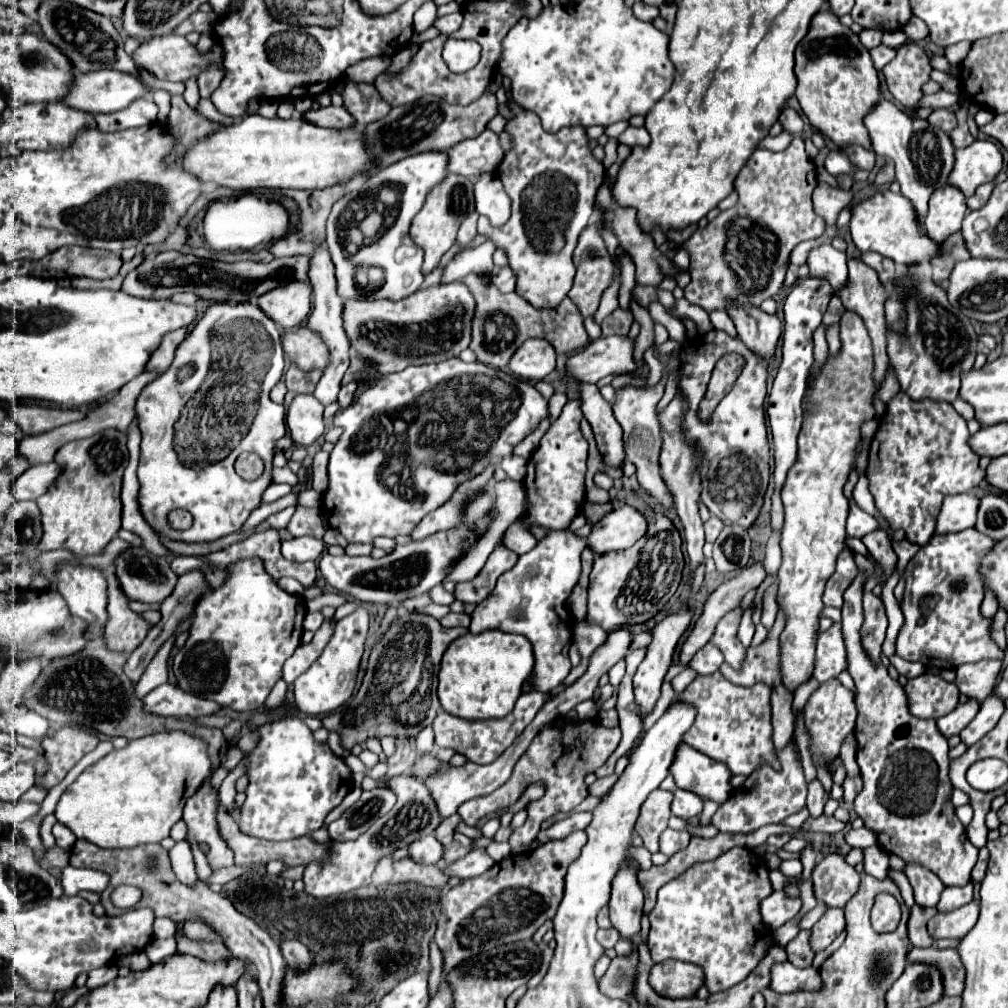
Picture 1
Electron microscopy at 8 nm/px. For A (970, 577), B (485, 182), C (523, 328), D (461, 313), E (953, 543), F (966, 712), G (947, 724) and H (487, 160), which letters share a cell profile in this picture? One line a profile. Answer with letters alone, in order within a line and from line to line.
A E
B
C
D
F G
H

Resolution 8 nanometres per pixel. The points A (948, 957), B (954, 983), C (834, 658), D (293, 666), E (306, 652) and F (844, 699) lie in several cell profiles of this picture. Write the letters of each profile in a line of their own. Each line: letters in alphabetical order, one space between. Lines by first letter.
A B
C
D E
F

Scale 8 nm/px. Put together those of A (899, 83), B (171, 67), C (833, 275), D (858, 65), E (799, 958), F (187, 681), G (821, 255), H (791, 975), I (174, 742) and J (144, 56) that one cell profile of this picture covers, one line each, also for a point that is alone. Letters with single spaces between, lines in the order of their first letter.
A
B J
C G
D
E
F
H
I

